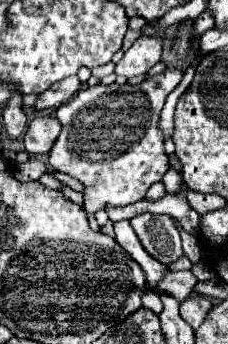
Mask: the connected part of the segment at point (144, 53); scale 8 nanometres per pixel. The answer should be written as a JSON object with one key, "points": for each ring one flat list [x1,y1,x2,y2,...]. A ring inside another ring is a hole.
{"points":[[163,32,155,36,139,36,133,46,123,54,121,62,115,66,115,74,123,78,135,78,143,76,151,66,155,66,161,58,161,36]]}

